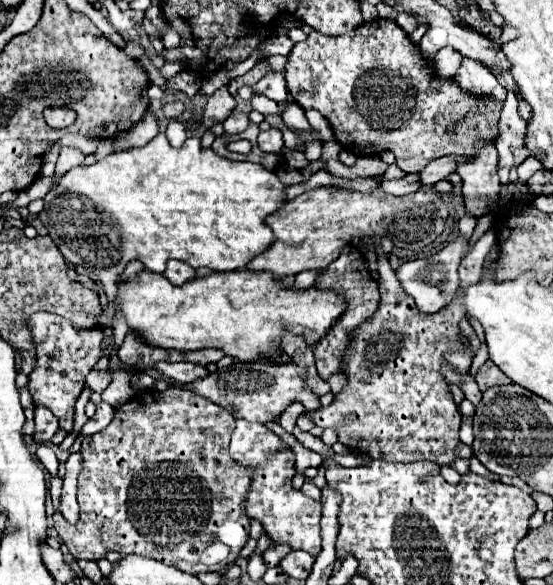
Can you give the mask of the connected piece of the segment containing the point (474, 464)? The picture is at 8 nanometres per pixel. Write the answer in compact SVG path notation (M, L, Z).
M474 455L469 459L469 467L470 471L474 472L475 474L484 476L492 481L500 481L500 476L487 470L486 467Z

